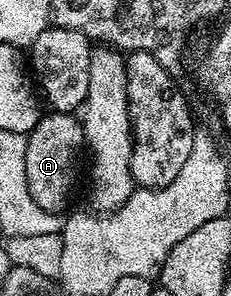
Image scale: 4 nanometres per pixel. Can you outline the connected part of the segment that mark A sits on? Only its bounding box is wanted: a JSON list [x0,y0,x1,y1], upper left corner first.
[25,112,85,212]

